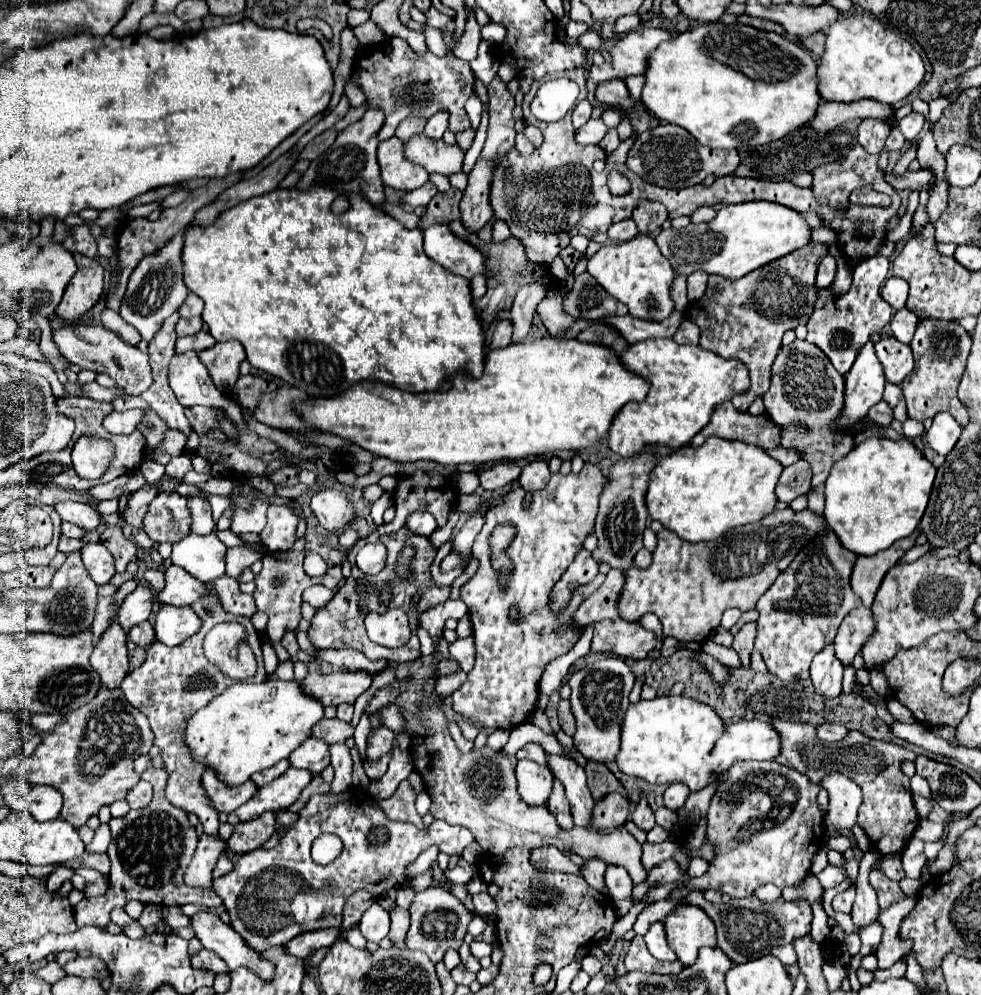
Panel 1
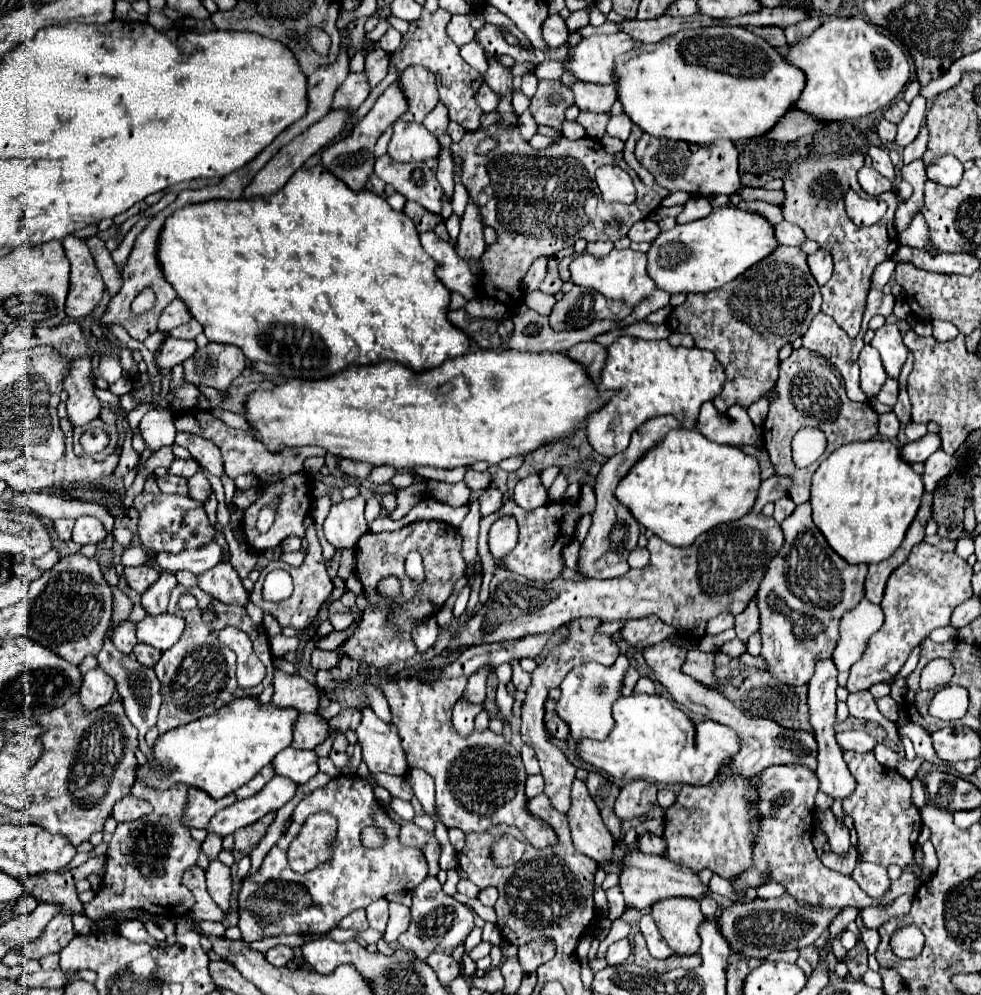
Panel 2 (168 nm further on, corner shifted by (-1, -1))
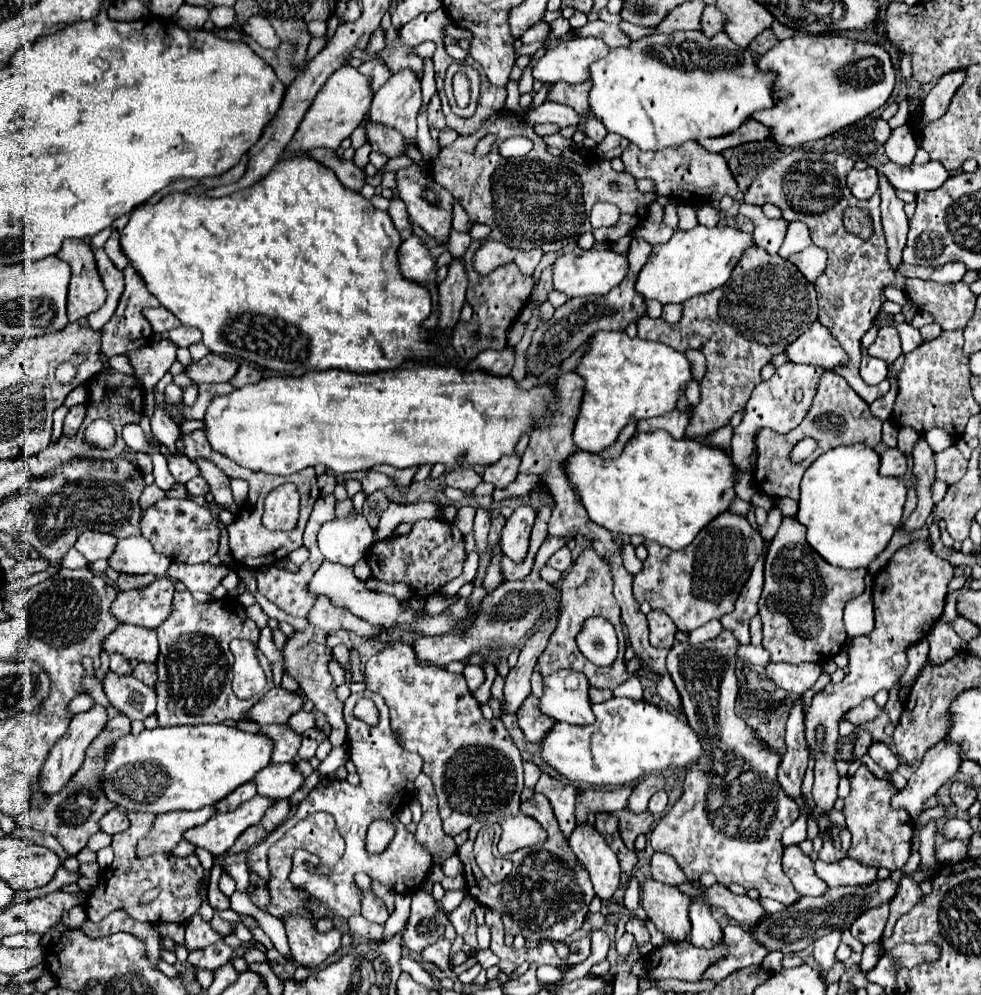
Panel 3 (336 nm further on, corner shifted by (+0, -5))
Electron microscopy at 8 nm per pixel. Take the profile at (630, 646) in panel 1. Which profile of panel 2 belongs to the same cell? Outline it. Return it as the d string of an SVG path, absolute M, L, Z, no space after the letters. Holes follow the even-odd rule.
M646 616L646 618L640 618L640 620L628 620L622 628L622 636L624 640L642 650L650 644L658 644L670 636L674 636L676 630L668 624L664 624L658 616Z

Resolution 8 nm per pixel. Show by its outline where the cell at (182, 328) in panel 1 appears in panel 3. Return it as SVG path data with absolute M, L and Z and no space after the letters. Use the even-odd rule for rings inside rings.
M179 326L175 330L169 332L169 340L173 340L177 346L189 348L191 344L201 340L201 332L197 328L189 328L189 326Z

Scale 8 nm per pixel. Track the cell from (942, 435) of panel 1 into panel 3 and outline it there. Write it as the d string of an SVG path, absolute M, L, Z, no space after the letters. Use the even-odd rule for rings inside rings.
M853 444L819 456L801 482L797 520L807 526L807 542L833 566L845 570L867 568L887 548L903 518L907 486L899 478L905 472L907 456L897 448L887 448L879 458L873 448Z

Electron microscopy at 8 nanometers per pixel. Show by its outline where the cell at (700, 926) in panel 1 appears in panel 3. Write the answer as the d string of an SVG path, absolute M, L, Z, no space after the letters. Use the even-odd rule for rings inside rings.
M645 880L641 884L641 906L647 918L667 936L669 942L683 942L689 938L691 898L687 898L675 886Z

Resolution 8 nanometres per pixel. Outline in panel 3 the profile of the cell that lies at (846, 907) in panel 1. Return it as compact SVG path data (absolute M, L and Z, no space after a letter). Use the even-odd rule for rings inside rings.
M842 931L831 932L831 934L819 938L819 940L813 944L813 946L815 946L813 956L815 956L815 960L817 960L819 966L821 966L821 976L823 976L823 978L825 978L825 974L827 974L827 970L835 964L835 952L837 952L837 946L841 944L841 934L843 934Z

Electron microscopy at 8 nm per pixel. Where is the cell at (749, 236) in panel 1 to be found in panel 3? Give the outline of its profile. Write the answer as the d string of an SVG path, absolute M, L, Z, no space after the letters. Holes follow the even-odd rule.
M699 224L693 230L675 230L669 242L653 246L649 260L639 272L635 290L643 298L659 300L661 304L681 304L697 294L707 294L723 286L745 250L751 246L755 246L753 234L747 234L735 226L717 224L713 228L707 228Z

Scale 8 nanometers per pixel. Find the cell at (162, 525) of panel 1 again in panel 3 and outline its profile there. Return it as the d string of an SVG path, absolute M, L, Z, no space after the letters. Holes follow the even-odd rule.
M161 498L157 504L147 508L141 516L141 536L151 542L157 554L169 556L175 562L201 564L217 554L219 528L211 512L193 500L173 500Z

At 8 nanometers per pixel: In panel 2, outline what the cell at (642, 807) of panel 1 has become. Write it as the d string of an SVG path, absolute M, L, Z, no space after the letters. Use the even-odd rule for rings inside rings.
M642 834L638 840L638 848L644 854L654 854L654 856L664 856L664 838L658 838L654 834Z

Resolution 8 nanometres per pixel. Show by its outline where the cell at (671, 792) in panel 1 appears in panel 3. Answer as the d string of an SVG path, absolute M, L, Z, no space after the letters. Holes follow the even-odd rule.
M661 790L661 792L657 792L657 794L649 800L649 812L661 814L661 812L665 812L665 808L667 808L667 794L665 794L665 790Z

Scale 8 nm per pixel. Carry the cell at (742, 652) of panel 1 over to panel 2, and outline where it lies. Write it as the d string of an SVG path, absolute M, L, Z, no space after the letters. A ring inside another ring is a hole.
M752 598L748 602L748 608L740 614L734 616L736 618L736 624L734 624L734 630L738 634L738 638L742 642L748 642L748 638L760 628L760 618L758 618L758 608L756 608L756 600Z

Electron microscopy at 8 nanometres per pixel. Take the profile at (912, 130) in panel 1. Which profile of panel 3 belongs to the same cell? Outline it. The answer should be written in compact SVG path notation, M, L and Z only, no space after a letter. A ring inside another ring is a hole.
M899 126L891 132L891 138L885 144L885 152L895 164L911 164L917 152L917 142L909 126Z

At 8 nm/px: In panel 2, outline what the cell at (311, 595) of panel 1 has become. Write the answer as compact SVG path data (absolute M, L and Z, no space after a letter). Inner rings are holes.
M334 614L334 616L330 618L330 624L334 626L336 632L342 632L342 630L350 628L350 624L352 624L352 616L350 616L350 614Z

